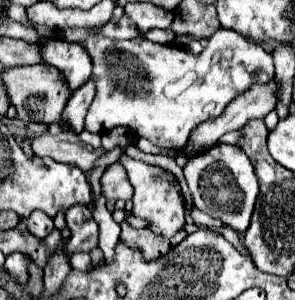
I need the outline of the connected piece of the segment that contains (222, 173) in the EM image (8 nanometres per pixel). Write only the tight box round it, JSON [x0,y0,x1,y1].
[183,143,259,233]

